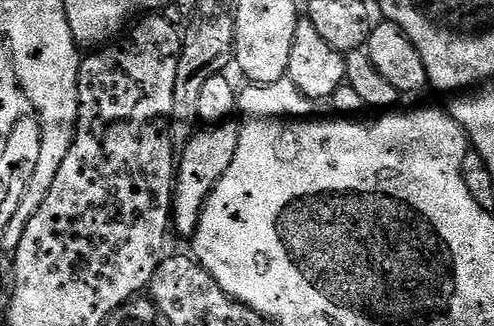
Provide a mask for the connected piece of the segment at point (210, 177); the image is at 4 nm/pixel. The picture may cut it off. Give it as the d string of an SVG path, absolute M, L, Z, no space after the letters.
M234 123L202 127L181 146L176 157L174 197L170 200L170 220L175 234L178 232L186 239L193 238L208 195L216 187L216 183L220 183L224 171L228 171L232 158L236 155L238 130L239 126Z

